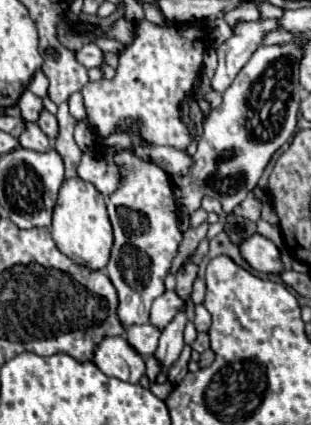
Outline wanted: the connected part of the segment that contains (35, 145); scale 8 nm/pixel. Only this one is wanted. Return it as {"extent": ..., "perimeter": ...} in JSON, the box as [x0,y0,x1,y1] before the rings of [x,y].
{"extent":[19,119,51,151],"perimeter":[[[23,119],[23,135],[19,135],[19,143],[33,151],[47,151],[51,147],[47,135],[43,135],[43,131],[39,131],[39,125],[25,121],[25,119]]]}

